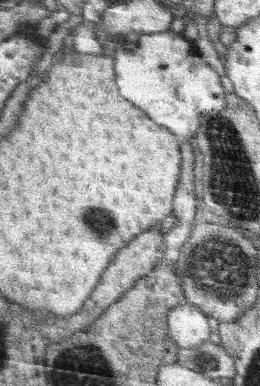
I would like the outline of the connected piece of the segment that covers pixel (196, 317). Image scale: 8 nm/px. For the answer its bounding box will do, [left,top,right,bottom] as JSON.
[168,301,209,348]

